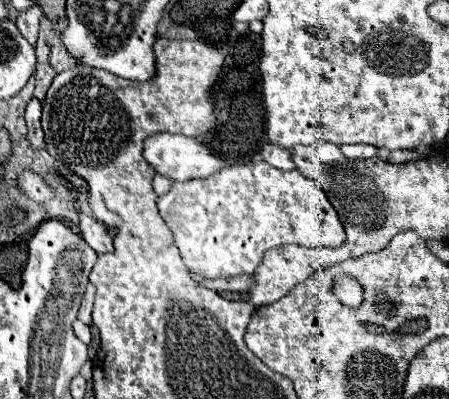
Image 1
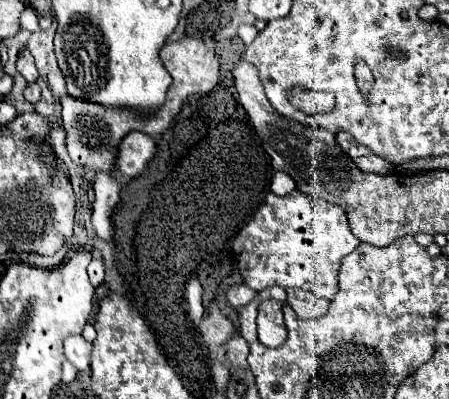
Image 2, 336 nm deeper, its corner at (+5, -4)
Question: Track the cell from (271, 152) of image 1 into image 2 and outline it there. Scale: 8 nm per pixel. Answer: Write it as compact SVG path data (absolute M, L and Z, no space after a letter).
M276 172L276 174L274 174L274 178L272 178L272 192L274 192L276 196L286 196L286 194L290 194L294 188L296 188L296 184L294 184L294 180L292 180L286 172Z

